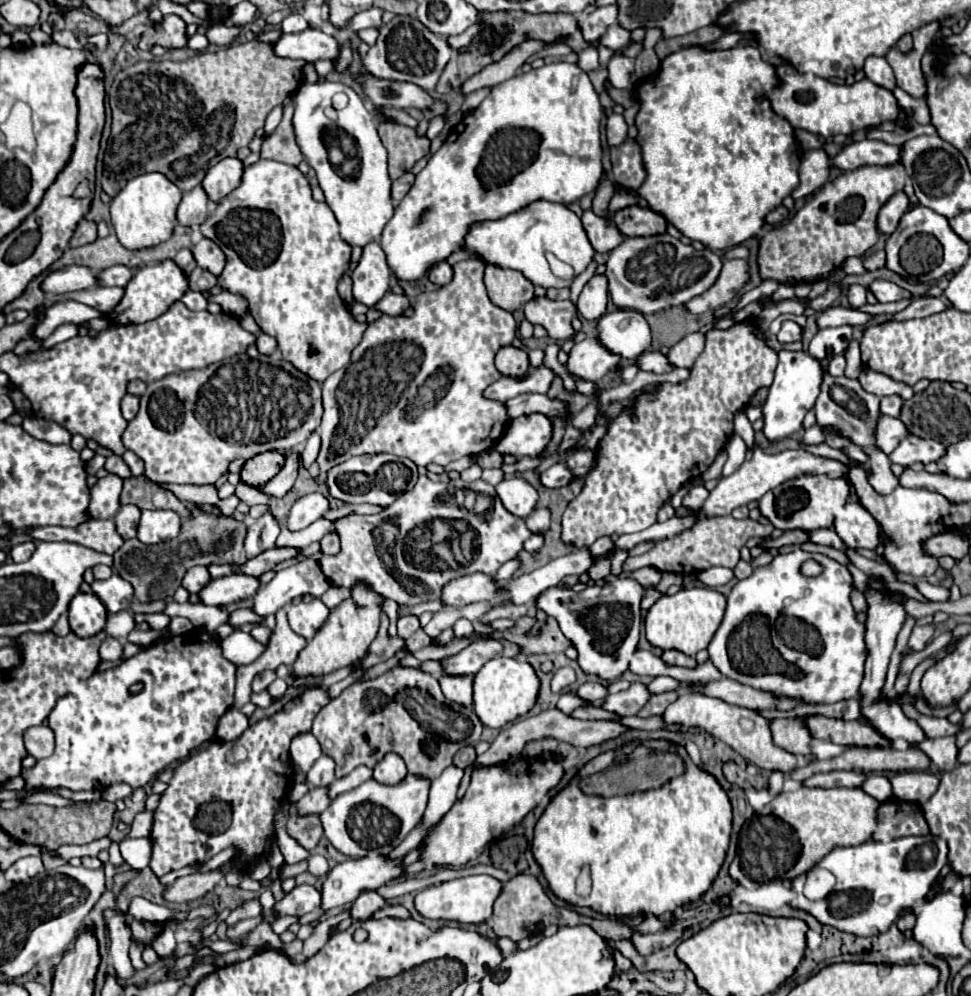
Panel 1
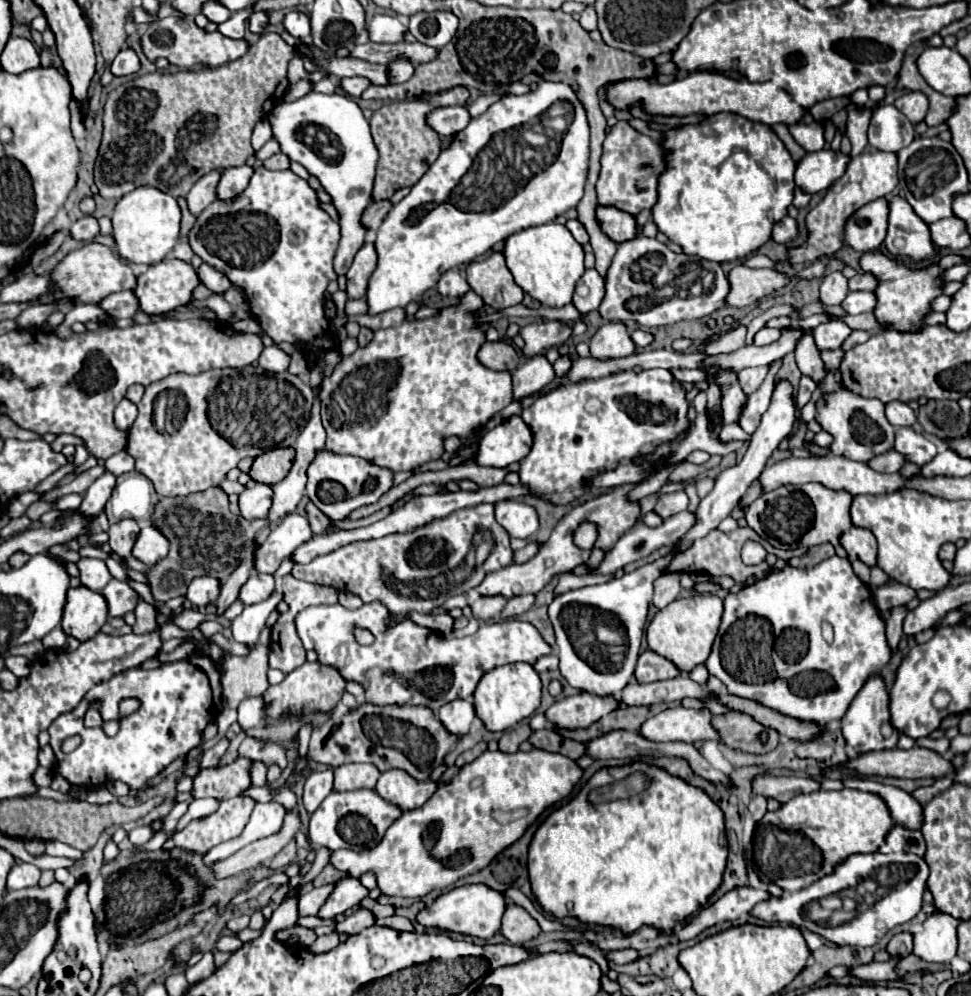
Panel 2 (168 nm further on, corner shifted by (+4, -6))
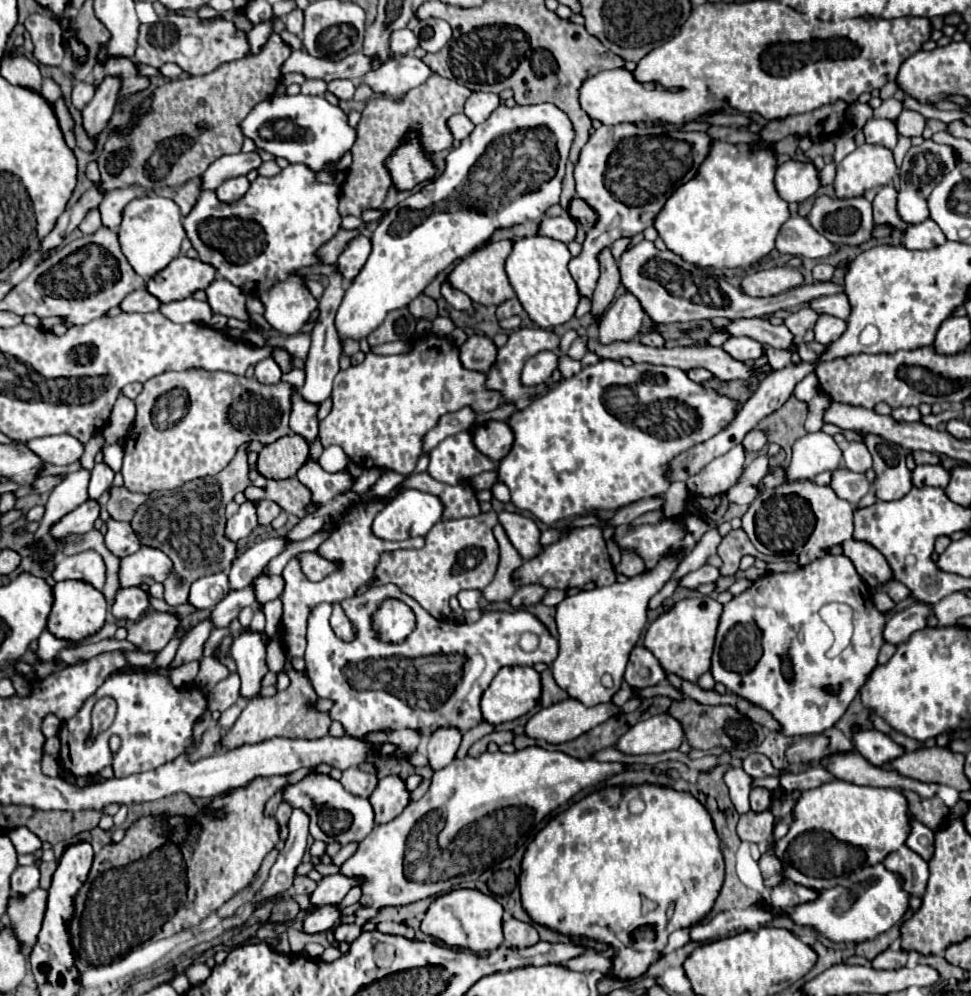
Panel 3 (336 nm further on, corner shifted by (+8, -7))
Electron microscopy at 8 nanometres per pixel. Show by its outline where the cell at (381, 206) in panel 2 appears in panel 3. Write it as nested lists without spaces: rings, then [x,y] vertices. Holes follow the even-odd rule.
[[[365,225],[363,229],[353,229],[353,231],[341,227],[339,233],[321,247],[321,261],[333,265],[333,263],[337,261],[337,257],[343,253],[343,249],[347,247],[347,243],[349,243],[351,239],[355,239],[357,235],[363,235],[363,233],[367,233],[367,225]]]

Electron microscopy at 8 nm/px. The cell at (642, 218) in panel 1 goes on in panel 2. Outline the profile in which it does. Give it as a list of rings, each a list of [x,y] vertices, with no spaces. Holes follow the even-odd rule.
[[[597,206],[597,222],[601,226],[601,230],[613,240],[613,242],[625,242],[625,240],[633,240],[637,234],[637,226],[635,226],[635,218],[627,212],[621,212],[617,208],[611,206]]]

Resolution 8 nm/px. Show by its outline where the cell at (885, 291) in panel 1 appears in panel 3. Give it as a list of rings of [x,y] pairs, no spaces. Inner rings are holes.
[[[837,293],[837,295],[829,295],[829,297],[819,297],[817,301],[811,301],[809,307],[817,313],[825,313],[825,315],[833,315],[839,317],[843,321],[849,319],[851,315],[851,305],[845,293]]]

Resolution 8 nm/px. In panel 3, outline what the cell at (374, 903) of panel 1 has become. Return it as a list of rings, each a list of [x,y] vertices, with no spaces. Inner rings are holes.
[[[341,923],[337,929],[335,929],[335,939],[337,941],[347,941],[347,943],[353,943],[359,935],[361,935],[361,925],[359,923]]]

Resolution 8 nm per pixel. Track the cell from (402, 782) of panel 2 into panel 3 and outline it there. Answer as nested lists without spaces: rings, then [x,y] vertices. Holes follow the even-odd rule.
[[[387,775],[379,779],[369,801],[375,809],[377,823],[387,823],[395,819],[411,803],[411,793],[401,777]]]

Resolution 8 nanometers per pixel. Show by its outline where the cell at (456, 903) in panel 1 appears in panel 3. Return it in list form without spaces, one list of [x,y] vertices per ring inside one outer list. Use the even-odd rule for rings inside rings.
[[[457,889],[437,897],[429,905],[429,911],[421,921],[421,931],[453,947],[463,947],[471,951],[485,951],[485,949],[493,951],[503,941],[501,915],[503,915],[503,907],[493,897],[481,893],[479,889]]]

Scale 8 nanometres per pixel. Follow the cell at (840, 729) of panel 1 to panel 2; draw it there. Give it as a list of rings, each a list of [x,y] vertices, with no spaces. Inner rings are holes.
[[[713,694],[713,696],[717,696],[717,702],[721,702],[725,708],[745,712],[745,714],[753,716],[759,724],[765,724],[767,728],[773,728],[781,736],[787,736],[787,738],[793,738],[793,740],[805,742],[805,740],[811,740],[813,736],[817,736],[821,732],[821,728],[815,726],[815,724],[783,716],[783,714],[763,706],[763,704],[757,704],[755,700],[745,700],[745,698],[733,696],[733,694],[725,694],[725,696]]]

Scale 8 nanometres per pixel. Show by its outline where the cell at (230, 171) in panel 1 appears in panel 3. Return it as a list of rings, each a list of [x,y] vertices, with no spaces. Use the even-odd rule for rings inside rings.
[[[233,177],[233,179],[227,179],[215,193],[219,197],[219,201],[223,203],[235,203],[239,201],[249,189],[249,181],[247,177]]]

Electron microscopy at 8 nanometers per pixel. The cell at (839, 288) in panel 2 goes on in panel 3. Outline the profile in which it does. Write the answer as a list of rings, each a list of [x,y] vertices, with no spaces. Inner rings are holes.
[[[817,265],[815,269],[813,269],[813,279],[815,281],[821,281],[821,283],[825,283],[825,281],[833,281],[833,265]]]

